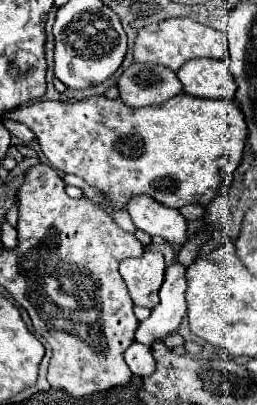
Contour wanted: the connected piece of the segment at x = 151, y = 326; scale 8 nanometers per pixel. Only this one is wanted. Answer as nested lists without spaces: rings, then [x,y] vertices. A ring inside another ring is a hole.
[[[177,260],[165,270],[165,282],[159,290],[161,302],[151,310],[151,316],[135,330],[135,342],[151,346],[155,340],[163,340],[165,334],[177,332],[181,318],[187,312],[185,304],[185,264]]]

